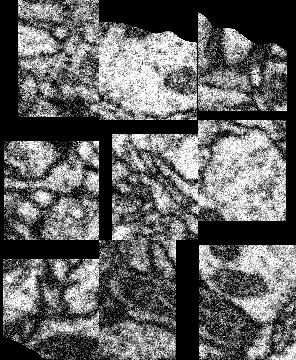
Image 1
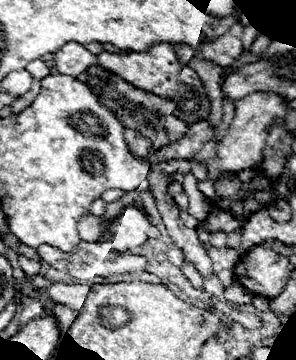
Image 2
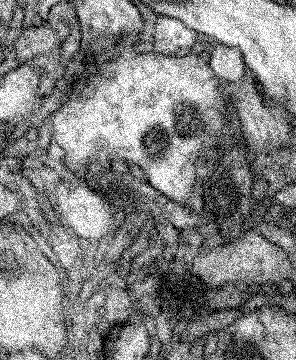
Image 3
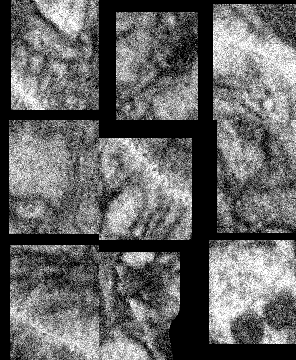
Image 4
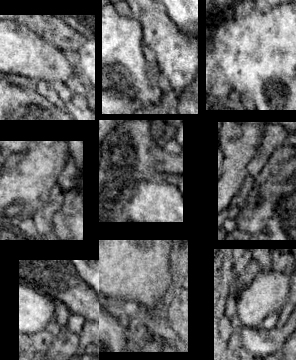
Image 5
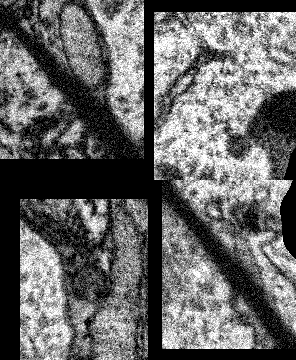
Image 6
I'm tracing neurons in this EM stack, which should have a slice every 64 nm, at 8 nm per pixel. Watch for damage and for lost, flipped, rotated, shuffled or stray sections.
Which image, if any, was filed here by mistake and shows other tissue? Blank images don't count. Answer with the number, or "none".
6

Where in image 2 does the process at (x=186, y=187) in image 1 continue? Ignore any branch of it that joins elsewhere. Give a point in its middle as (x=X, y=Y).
(x=90, y=228)

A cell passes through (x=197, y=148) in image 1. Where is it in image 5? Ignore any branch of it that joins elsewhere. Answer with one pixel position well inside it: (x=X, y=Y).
(x=29, y=311)

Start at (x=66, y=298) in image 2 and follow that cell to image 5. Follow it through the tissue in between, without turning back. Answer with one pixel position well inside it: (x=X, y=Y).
(x=78, y=108)

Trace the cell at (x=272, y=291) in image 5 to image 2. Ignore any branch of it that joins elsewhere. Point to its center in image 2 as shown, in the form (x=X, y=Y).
(x=260, y=270)

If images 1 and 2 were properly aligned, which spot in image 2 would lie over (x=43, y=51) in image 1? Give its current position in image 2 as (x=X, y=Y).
(x=260, y=349)

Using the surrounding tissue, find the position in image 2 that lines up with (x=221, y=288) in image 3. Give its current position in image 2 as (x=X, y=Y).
(x=265, y=157)

